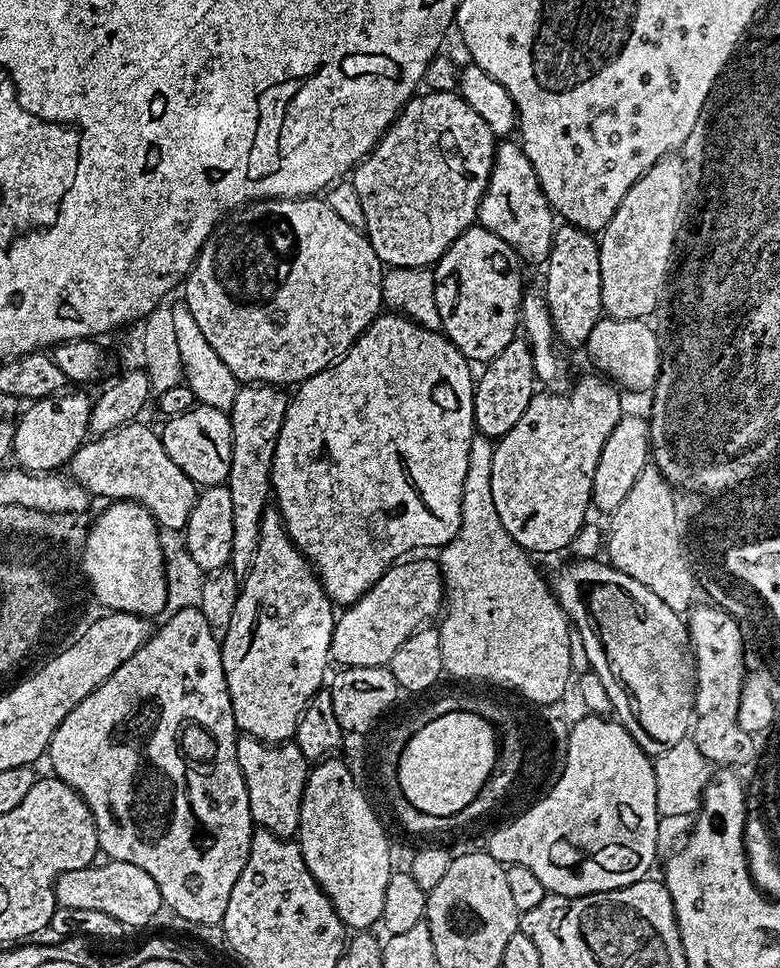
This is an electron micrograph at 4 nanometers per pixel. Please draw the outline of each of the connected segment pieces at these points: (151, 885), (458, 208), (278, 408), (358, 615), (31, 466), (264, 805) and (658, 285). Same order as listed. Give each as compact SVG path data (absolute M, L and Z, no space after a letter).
M121 860L100 863L93 863L82 870L70 870L56 880L56 902L59 907L70 910L102 910L102 914L110 914L110 918L118 918L118 922L122 922L128 930L146 927L159 912L162 912L164 899L160 887L158 882L154 882L154 878L150 878L150 874L146 874L146 870L138 866L130 866L130 862Z
M425 91L423 94L417 94L409 100L408 104L396 116L389 128L384 132L384 137L372 147L372 151L352 169L350 173L350 182L354 190L358 190L358 198L362 198L362 214L366 214L366 222L363 231L366 233L370 246L374 246L374 254L378 254L381 264L388 268L427 268L435 265L436 261L450 250L450 246L461 236L467 228L473 227L477 223L480 214L480 203L484 198L484 192L488 189L488 183L492 177L492 168L496 164L496 146L498 138L490 130L478 114L464 101L463 96L456 92L433 92Z
M244 384L234 398L230 413L232 453L226 487L230 490L230 502L234 502L234 546L230 550L230 567L238 578L243 578L254 562L264 509L270 504L272 459L290 399L289 393L284 392L287 391L275 384Z
M416 558L405 559L387 568L382 578L378 578L378 582L366 590L366 594L359 596L337 615L332 631L331 654L335 663L337 660L340 666L350 668L385 667L390 658L394 658L394 650L398 650L398 646L402 646L410 634L441 615L446 604L441 565L432 560L412 559Z
M65 390L54 396L47 396L41 400L31 401L19 413L18 419L15 421L16 433L14 434L14 446L12 447L12 456L15 463L23 468L25 472L33 474L52 474L71 461L72 455L84 445L89 439L90 433L88 423L90 422L90 414L92 413L91 395L87 396L84 390Z
M243 734L236 737L236 757L250 798L250 814L256 828L265 828L275 836L292 838L300 830L302 794L308 781L310 762L294 742L272 743Z
M679 155L665 156L645 176L638 178L599 237L603 311L609 317L648 318L660 304L664 283L668 284L670 280L670 269L674 264L672 251L676 248L676 231L680 228L680 211L684 208L684 165L685 161Z

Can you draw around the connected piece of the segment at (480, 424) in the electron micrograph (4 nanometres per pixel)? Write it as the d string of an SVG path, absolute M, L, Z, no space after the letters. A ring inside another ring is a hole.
M517 338L509 342L506 350L483 365L484 373L479 373L472 393L472 418L477 433L489 438L505 436L522 418L526 406L530 406L530 398L538 391L538 377L532 345L527 339Z

